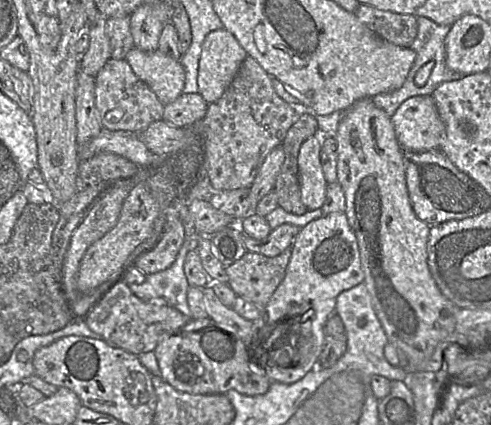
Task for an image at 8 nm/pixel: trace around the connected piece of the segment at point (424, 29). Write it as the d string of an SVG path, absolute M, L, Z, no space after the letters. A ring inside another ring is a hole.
M421 16L417 17L417 23L417 36L410 46L416 52L416 59L404 83L392 92L381 93L371 98L375 106L385 111L389 116L392 116L406 99L414 96L432 95L441 83L463 77L461 73L451 70L446 64L445 38L451 26L440 25Z

